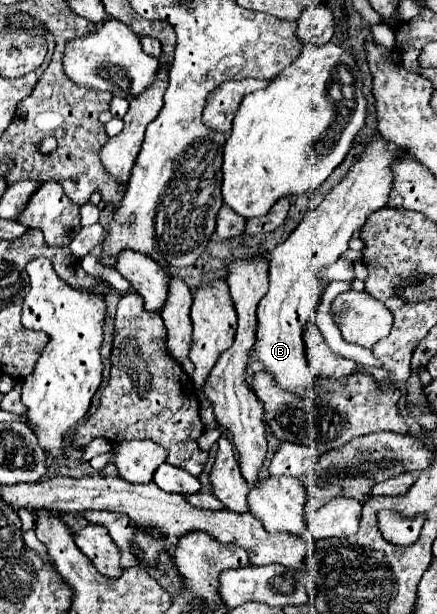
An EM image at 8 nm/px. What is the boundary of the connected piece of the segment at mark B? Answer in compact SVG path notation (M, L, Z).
M381 137L369 143L345 179L335 185L315 209L305 213L295 231L269 255L269 291L257 309L257 341L253 345L253 355L281 389L297 393L297 397L321 393L321 389L315 389L319 377L309 371L303 343L305 323L311 321L325 291L325 285L317 281L317 273L341 259L349 249L353 233L363 227L371 213L385 207L393 181L389 163L399 155L403 155L403 151Z

